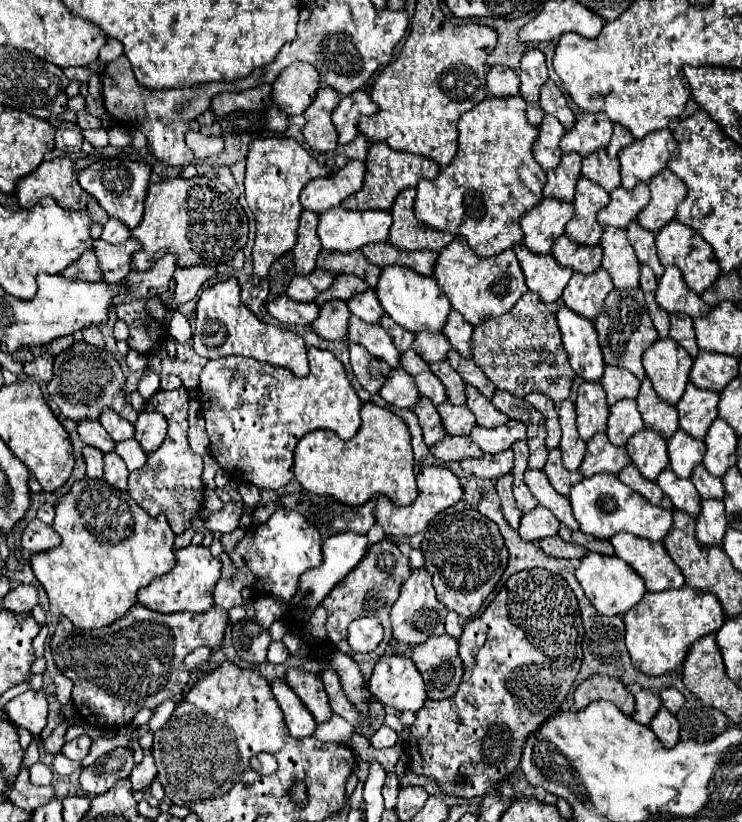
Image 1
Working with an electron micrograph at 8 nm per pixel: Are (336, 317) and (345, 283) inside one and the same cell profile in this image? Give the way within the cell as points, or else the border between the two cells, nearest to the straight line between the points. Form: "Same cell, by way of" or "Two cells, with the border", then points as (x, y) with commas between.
Two cells, with the border (320, 307), (323, 306), (323, 304), (326, 304), (327, 302), (330, 302), (334, 299), (346, 301)

